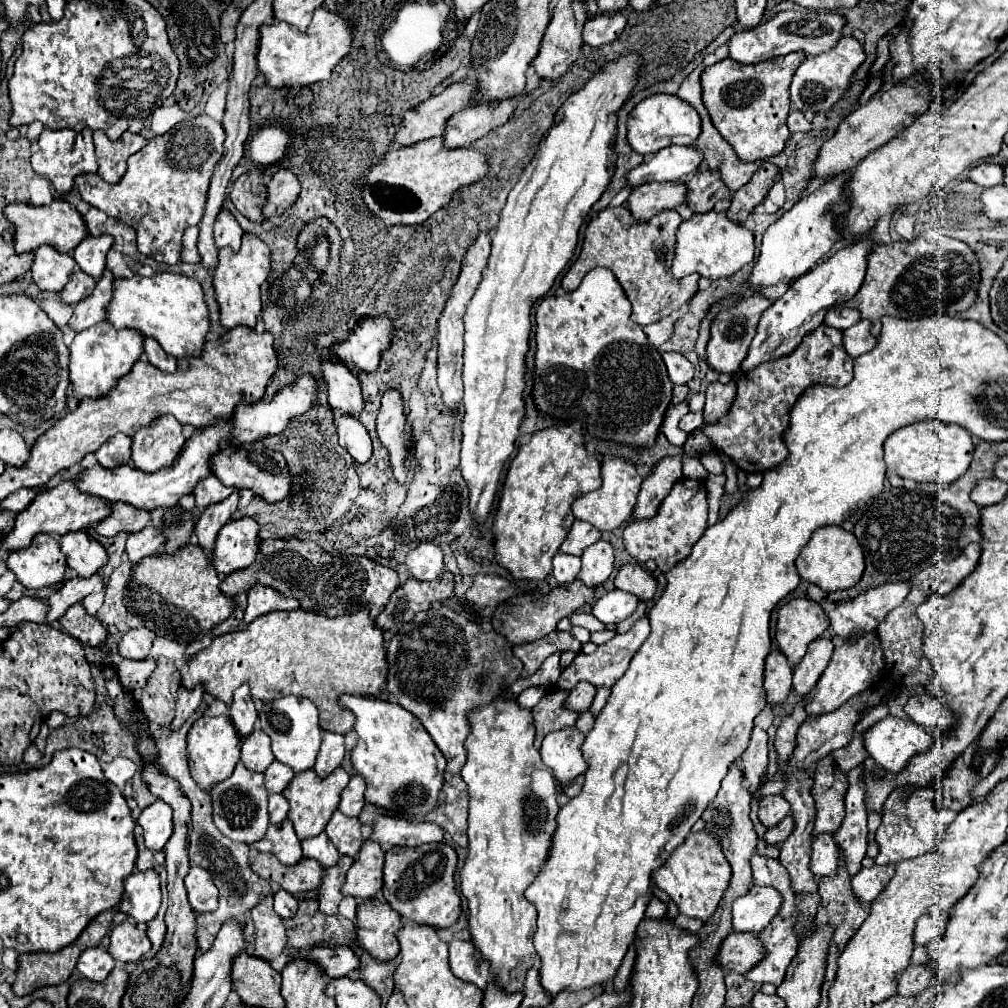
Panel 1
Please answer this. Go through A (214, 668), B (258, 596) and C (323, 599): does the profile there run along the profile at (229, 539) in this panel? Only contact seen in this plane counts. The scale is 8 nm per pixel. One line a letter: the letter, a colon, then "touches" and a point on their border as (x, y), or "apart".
A: apart
B: apart
C: touches (249, 564)

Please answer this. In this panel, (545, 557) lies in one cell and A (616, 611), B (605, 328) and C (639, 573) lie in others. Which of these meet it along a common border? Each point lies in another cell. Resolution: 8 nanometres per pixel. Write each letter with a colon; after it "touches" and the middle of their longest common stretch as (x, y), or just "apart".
A: apart
B: touches (577, 420)
C: apart

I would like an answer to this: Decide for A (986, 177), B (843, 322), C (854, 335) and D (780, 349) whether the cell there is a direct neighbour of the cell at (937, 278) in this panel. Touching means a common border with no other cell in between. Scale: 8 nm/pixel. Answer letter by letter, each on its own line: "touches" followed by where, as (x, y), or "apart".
A: apart
B: touches (854, 308)
C: touches (870, 327)
D: touches (863, 278)

